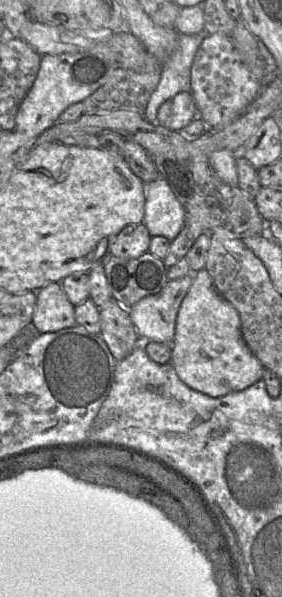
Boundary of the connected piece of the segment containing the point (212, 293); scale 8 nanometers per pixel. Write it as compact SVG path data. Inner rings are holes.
M206 269L194 273L193 283L180 306L172 343L171 363L186 385L211 397L221 397L244 390L263 377L265 367L251 352L243 338L238 311L218 293Z

